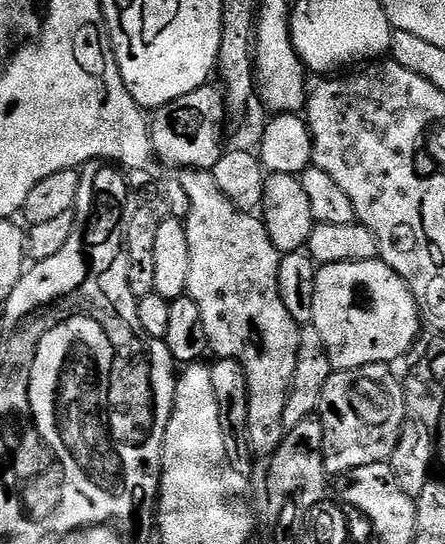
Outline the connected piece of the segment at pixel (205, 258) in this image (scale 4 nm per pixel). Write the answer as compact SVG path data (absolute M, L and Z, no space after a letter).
M185 168L179 173L182 190L190 197L190 214L183 221L186 242L190 242L190 282L186 296L197 303L205 327L208 347L219 359L237 360L246 370L248 397L250 398L250 426L248 437L257 457L271 457L284 439L284 411L288 391L292 389L294 366L298 358L301 325L286 310L280 293L281 252L270 242L263 219L251 212L238 210L218 190L211 171Z

